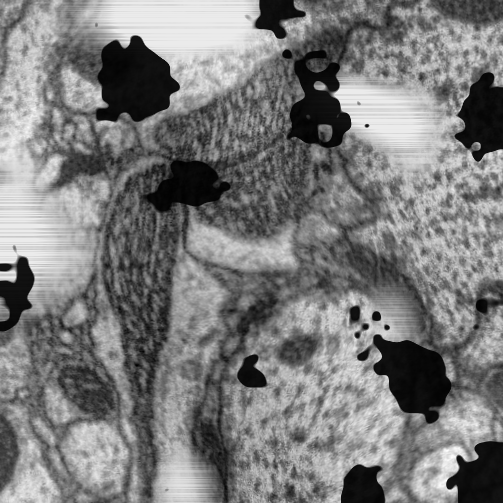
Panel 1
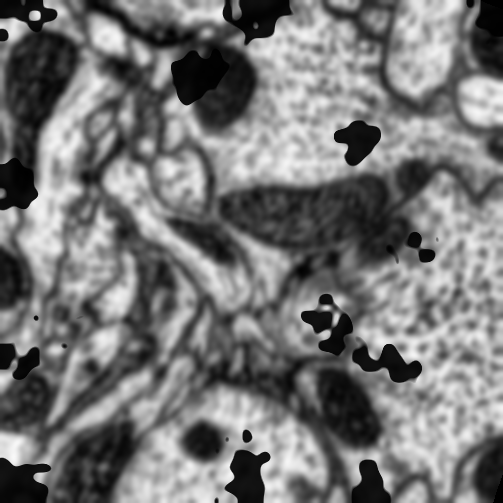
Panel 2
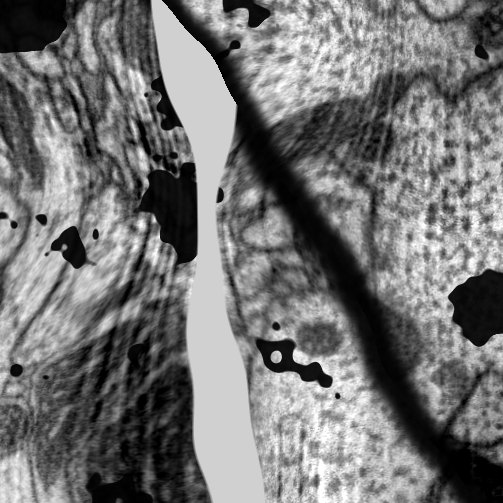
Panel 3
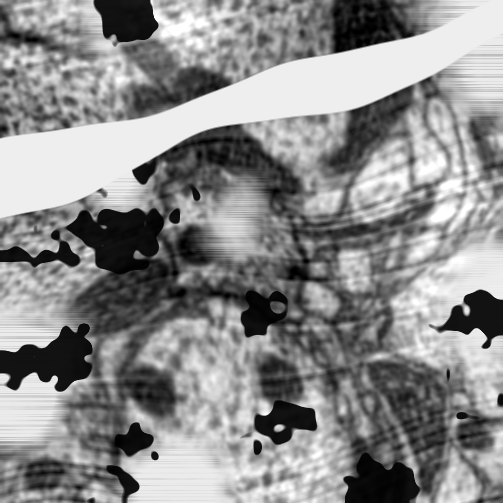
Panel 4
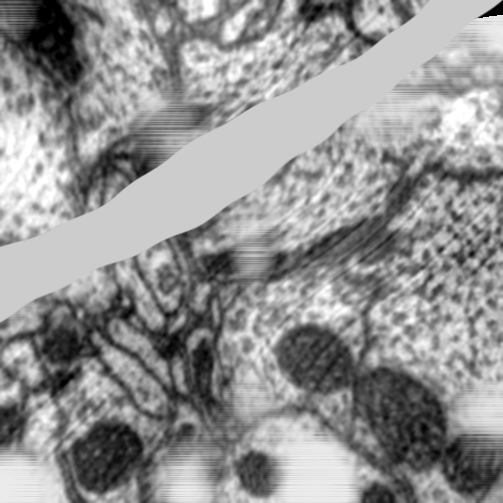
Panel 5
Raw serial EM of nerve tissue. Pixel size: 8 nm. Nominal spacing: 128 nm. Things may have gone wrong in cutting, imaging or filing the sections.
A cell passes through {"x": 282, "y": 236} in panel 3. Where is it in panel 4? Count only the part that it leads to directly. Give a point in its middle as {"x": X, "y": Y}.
{"x": 318, "y": 298}

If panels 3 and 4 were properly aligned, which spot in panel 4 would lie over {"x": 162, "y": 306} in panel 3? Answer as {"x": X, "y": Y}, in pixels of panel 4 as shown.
{"x": 370, "y": 363}

